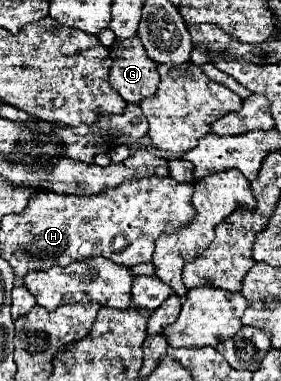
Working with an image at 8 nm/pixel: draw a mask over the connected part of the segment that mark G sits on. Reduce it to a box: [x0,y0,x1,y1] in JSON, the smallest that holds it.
[110,36,156,104]

